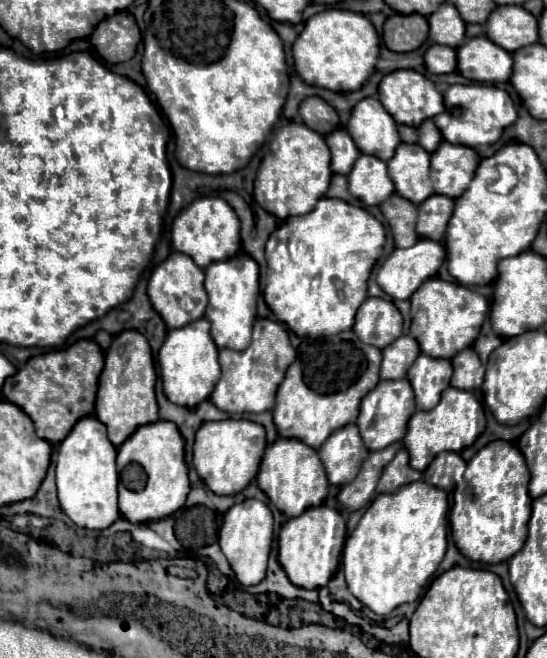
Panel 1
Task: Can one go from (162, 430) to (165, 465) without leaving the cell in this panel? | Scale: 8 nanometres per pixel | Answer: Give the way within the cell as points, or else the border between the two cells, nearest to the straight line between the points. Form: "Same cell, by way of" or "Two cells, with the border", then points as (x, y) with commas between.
Same cell, by way of (153, 437)

